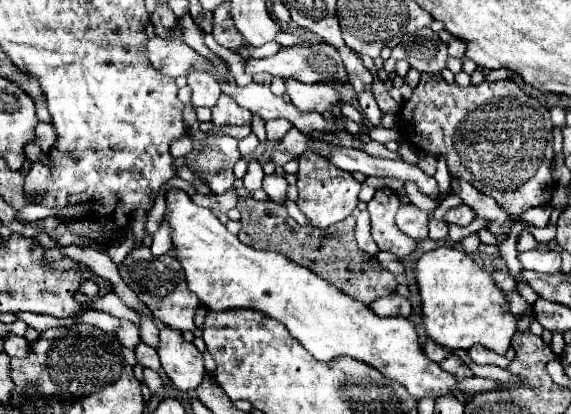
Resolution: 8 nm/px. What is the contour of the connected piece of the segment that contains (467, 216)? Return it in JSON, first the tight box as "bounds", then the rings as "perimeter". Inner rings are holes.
{"bounds":[445,205,475,227],"perimeter":[[[459,205],[459,207],[453,207],[453,209],[447,211],[445,221],[447,221],[447,223],[455,223],[455,225],[465,227],[465,225],[469,225],[469,223],[473,221],[473,217],[475,217],[475,213],[473,213],[467,205]]]}

